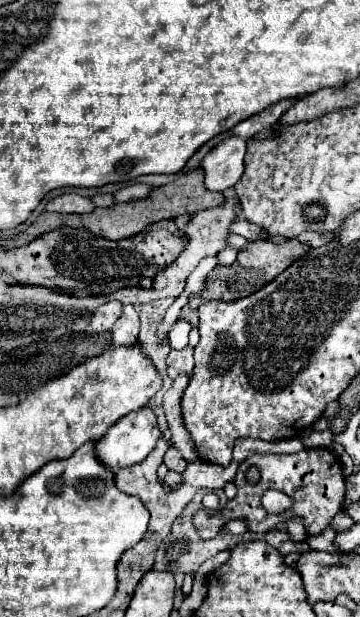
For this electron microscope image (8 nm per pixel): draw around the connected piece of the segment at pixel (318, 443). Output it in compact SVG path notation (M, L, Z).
M314 431L310 437L302 439L306 447L330 447L334 443L334 433L328 431Z

